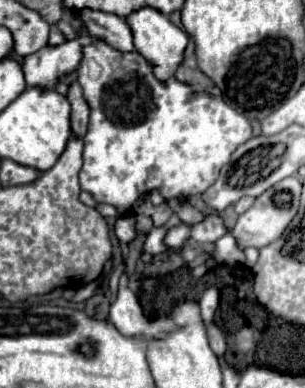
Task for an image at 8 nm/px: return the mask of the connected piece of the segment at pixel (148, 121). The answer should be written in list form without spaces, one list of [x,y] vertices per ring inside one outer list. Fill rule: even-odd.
[[[91,43],[83,47],[83,61],[77,69],[77,77],[91,109],[89,131],[83,141],[83,169],[79,173],[79,183],[97,203],[115,205],[121,215],[129,213],[131,203],[153,189],[165,199],[175,197],[179,201],[207,191],[219,177],[221,167],[229,163],[233,151],[253,137],[251,123],[223,101],[219,89],[193,91],[177,79],[161,83],[153,75],[151,65],[137,51],[119,53],[107,43]]]

